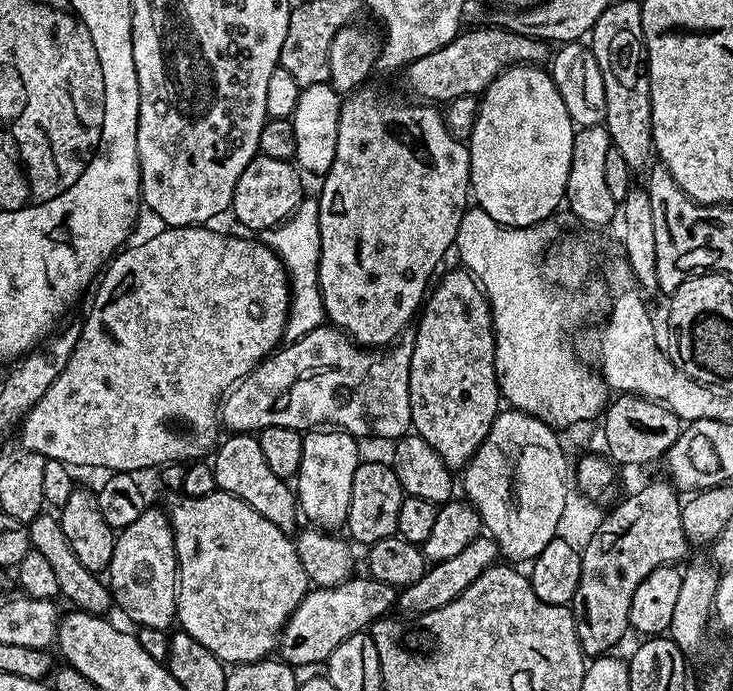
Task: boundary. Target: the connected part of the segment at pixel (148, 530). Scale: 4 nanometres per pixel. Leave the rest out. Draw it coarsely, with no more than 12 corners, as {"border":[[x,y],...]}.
{"border":[[169,513],[119,529],[106,573],[115,607],[171,629],[178,569]]}

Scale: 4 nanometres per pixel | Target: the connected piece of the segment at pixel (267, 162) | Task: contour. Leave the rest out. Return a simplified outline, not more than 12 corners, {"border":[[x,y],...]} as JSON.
{"border":[[256,155],[234,186],[231,215],[252,234],[305,199],[295,163]]}

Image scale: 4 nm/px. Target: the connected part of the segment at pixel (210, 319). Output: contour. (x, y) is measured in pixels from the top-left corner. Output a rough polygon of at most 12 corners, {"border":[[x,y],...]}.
{"border":[[276,251],[111,257],[19,429],[77,469],[192,462],[284,340]]}

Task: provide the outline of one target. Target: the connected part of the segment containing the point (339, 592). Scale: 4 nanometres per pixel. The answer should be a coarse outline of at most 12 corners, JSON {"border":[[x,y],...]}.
{"border":[[349,578],[304,595],[279,659],[323,665],[397,607],[398,589]]}

